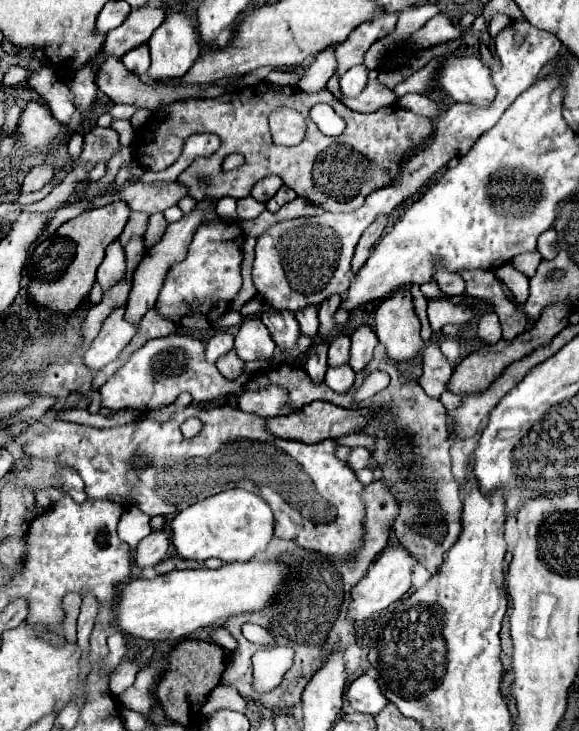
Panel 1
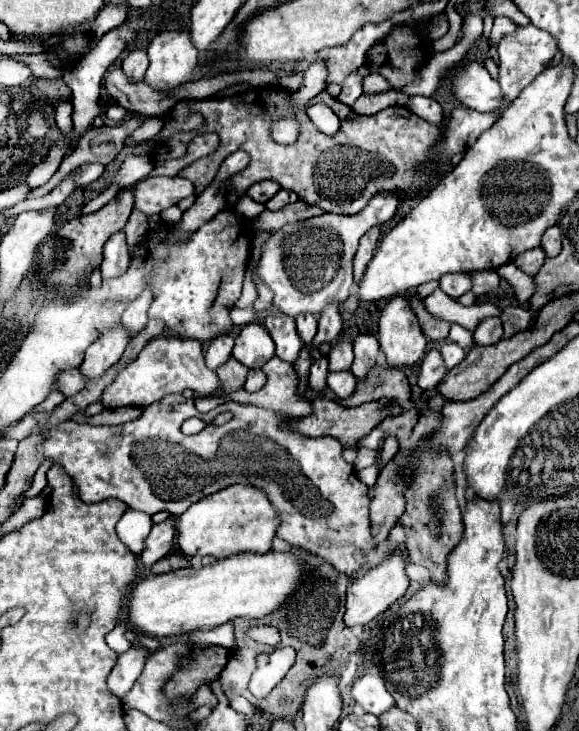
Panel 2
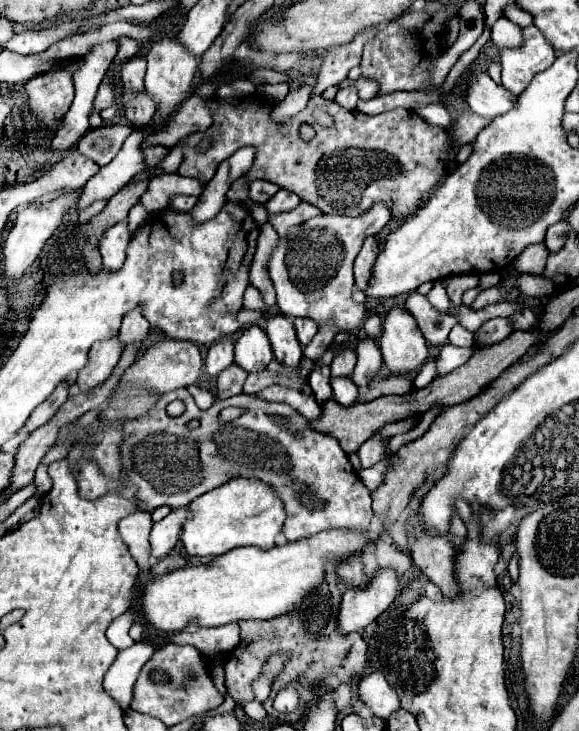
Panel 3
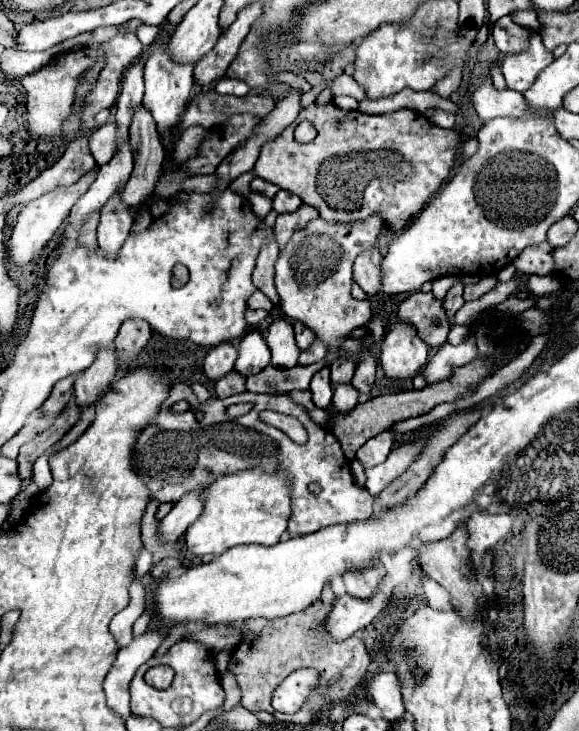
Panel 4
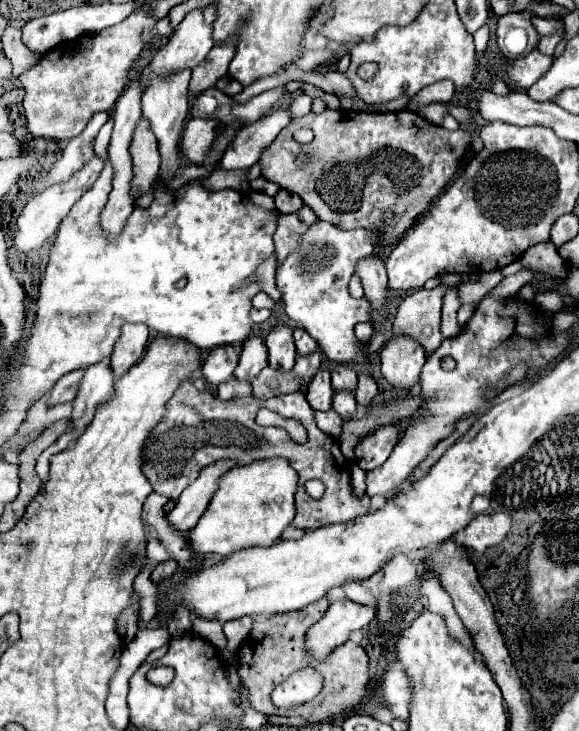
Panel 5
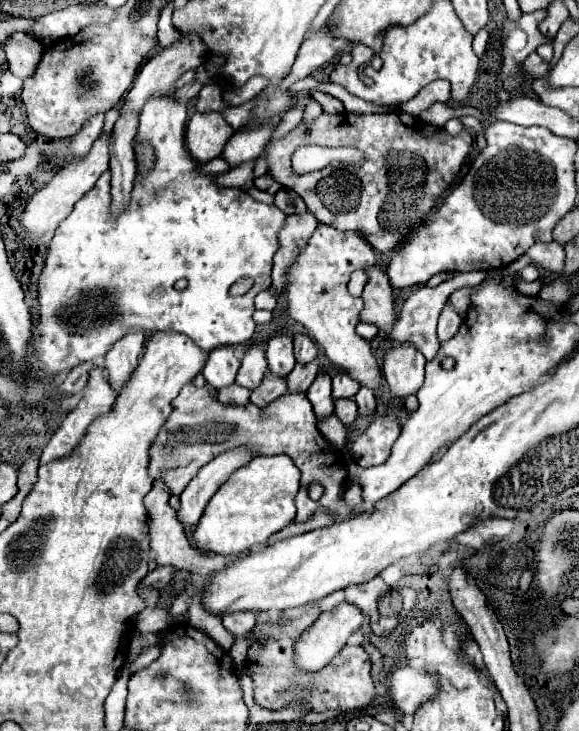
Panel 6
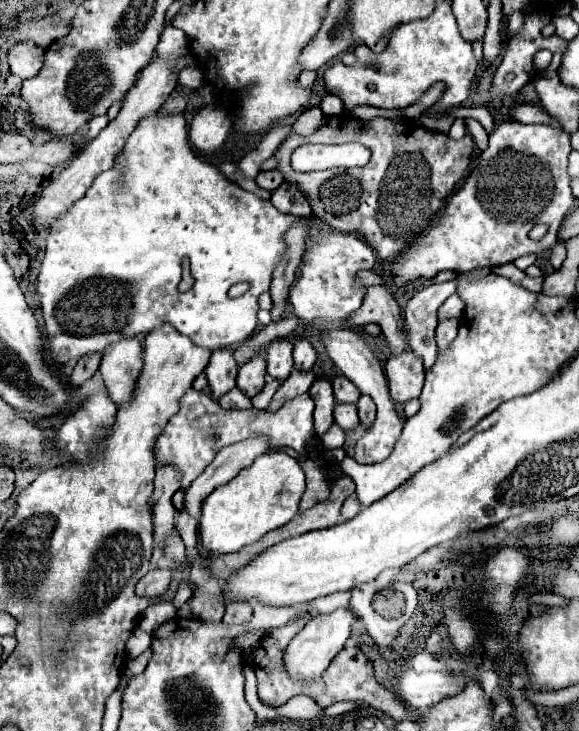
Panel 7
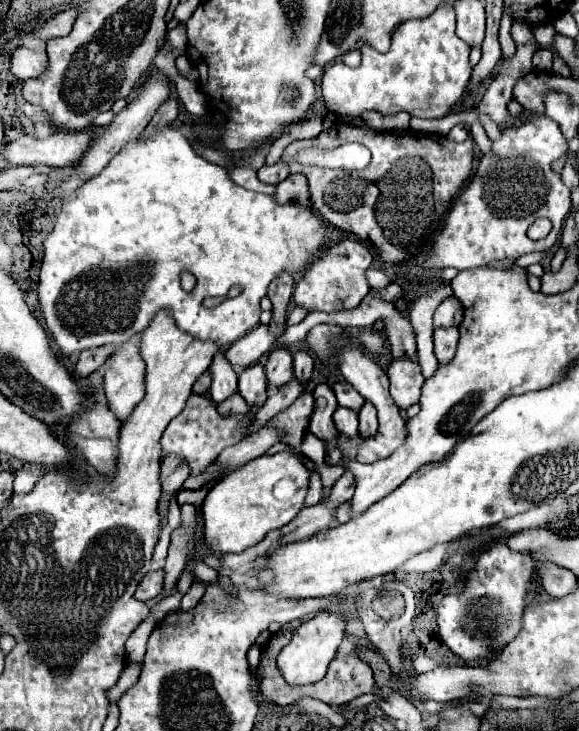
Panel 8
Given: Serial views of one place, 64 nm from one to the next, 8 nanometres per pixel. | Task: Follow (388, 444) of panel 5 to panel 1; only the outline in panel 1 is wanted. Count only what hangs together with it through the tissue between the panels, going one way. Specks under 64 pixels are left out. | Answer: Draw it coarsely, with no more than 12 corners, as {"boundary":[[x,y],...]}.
{"boundary":[[352,448],[346,462],[354,472],[370,464],[366,448]]}

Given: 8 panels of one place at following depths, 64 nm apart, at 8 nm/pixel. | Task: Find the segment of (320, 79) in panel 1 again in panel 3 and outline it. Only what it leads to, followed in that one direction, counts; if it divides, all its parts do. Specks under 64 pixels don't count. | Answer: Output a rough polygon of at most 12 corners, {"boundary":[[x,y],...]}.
{"boundary":[[304,84],[274,108],[278,124],[306,108],[312,84]]}

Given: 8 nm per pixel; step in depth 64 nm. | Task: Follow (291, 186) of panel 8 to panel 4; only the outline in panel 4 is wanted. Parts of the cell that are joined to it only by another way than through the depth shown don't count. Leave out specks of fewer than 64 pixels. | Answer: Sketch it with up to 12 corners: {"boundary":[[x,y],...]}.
{"boundary":[[280,190],[272,210],[292,212],[302,204],[296,194]]}

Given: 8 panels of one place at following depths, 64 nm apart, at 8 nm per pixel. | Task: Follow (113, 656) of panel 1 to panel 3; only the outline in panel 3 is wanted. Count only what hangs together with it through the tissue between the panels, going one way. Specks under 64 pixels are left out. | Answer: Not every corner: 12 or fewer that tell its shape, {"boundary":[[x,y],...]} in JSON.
{"boundary":[[134,610],[124,612],[106,630],[108,642],[117,650],[134,644],[128,628]]}

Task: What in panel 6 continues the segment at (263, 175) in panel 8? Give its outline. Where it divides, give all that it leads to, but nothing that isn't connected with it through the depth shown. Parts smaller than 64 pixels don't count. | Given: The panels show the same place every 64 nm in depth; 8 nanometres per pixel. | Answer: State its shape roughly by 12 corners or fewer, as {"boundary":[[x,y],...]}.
{"boundary":[[266,176],[254,178],[254,186],[268,194],[276,194],[282,186]]}

